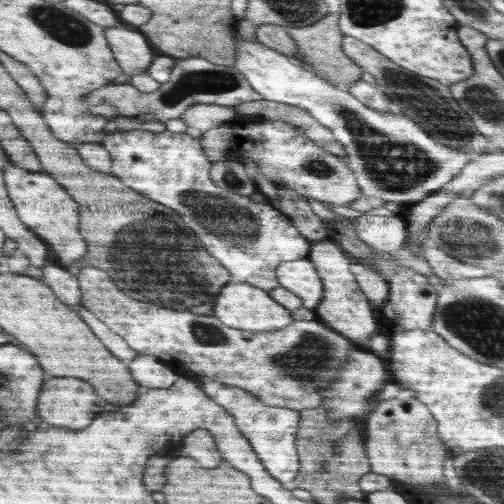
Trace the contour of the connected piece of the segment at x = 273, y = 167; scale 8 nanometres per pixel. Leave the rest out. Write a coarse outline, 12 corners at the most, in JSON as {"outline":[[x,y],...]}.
{"outline":[[231,119],[229,160],[304,198],[362,196],[345,160],[278,120]]}

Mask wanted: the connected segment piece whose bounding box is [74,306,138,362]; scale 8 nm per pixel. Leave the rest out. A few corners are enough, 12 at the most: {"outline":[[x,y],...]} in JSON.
{"outline":[[74,309],[104,347],[129,362],[138,354],[88,309]]}

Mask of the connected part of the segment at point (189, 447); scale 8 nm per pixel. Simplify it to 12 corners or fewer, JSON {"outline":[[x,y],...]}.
{"outline":[[207,430],[189,432],[181,455],[198,460],[202,468],[224,464]]}

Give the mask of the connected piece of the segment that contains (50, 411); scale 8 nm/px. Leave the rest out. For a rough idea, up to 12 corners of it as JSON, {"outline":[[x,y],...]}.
{"outline":[[76,378],[42,384],[43,424],[82,430],[120,407]]}

